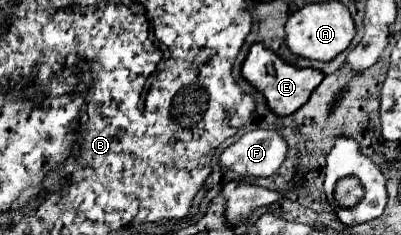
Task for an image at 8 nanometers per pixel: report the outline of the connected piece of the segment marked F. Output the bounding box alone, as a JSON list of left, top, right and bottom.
[220,129,288,177]

